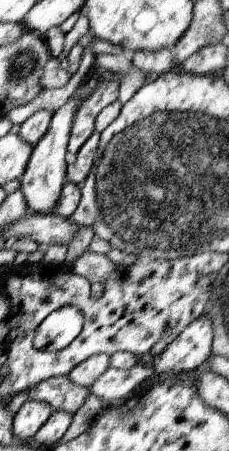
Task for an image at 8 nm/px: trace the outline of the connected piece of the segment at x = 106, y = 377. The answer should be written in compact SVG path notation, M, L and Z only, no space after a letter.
M141 361L129 369L110 367L93 384L91 391L101 400L117 400L135 393L153 374L153 368L143 365Z

